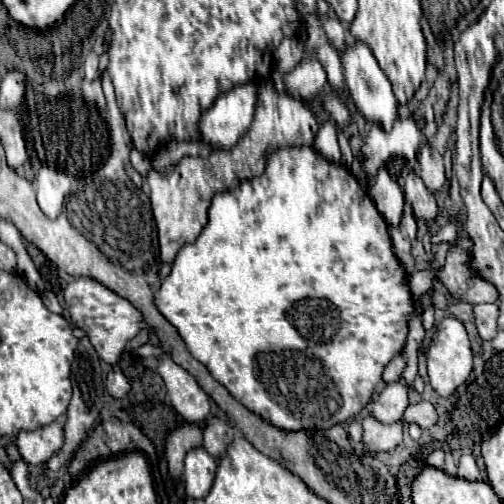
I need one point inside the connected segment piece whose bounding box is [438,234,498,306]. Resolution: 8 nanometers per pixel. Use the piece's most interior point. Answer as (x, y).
(460, 281)

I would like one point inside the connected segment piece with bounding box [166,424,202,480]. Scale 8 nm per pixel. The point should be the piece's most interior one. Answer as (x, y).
(180, 441)

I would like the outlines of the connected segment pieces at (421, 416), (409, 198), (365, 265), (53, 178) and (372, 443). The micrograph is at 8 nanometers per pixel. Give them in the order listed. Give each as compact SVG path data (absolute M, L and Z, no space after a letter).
M420 400L416 404L409 404L406 412L404 412L404 418L406 418L406 422L420 424L420 428L432 428L438 422L436 408L426 400Z
M410 172L406 176L404 198L412 206L416 218L422 218L426 222L430 222L430 220L436 218L436 214L438 214L436 198L434 198L434 194L424 186L424 182L414 172Z
M278 148L268 160L260 176L244 180L238 188L222 194L214 194L208 208L208 224L194 244L184 246L168 274L156 292L156 308L160 314L176 326L190 354L202 362L210 374L250 412L262 416L268 424L282 428L286 432L312 430L312 428L332 428L352 416L356 416L374 394L376 384L382 380L382 372L388 362L400 354L406 344L408 318L414 310L412 294L406 282L406 272L392 252L392 242L388 236L388 226L378 214L374 202L370 200L366 188L360 186L356 176L334 162L328 162L314 148Z
M48 165L40 168L36 176L36 192L38 192L38 204L46 216L54 218L62 212L64 200L70 189L71 180L66 172L50 170Z
M372 416L362 420L362 444L370 454L392 452L402 442L402 424L380 424Z

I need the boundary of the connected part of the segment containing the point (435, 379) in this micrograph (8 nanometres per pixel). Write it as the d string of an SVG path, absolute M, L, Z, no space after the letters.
M448 316L444 318L432 336L430 350L428 350L428 378L432 388L438 392L438 396L448 398L456 392L458 386L462 386L472 372L472 350L470 350L470 340L466 334L466 328L460 320Z

